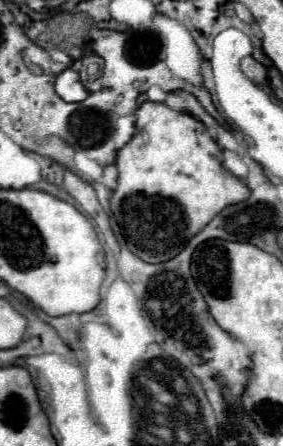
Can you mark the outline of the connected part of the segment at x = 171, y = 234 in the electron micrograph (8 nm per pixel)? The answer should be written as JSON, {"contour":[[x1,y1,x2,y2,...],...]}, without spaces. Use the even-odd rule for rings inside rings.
{"contour":[[143,102,135,112,135,136,117,152,117,188,111,194,111,210,121,226,121,234,133,254,145,262,167,262,177,256,185,244,207,226,227,204,243,202,249,188,223,168,223,154,217,142,207,132,205,124,191,114,177,112,167,104]]}

